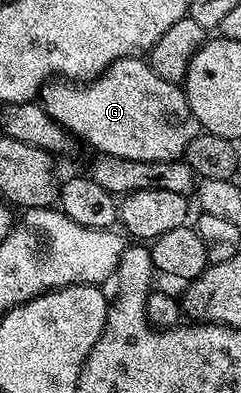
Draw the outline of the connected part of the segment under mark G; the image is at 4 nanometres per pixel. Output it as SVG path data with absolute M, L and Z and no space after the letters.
M142 57L121 59L89 81L51 81L42 88L40 102L43 110L69 131L75 140L95 147L95 152L124 157L128 161L172 161L185 156L188 145L200 134L200 128L179 84L164 81Z

